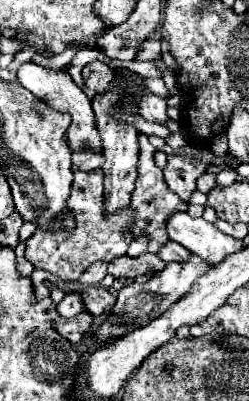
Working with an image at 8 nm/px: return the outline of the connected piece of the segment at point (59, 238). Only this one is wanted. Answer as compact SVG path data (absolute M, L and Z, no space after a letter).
M95 169L89 173L75 173L73 185L71 185L71 195L67 199L67 207L73 211L75 217L75 227L73 231L65 231L65 229L57 229L57 231L49 231L49 229L35 229L35 233L27 239L27 249L25 249L25 257L39 269L47 269L53 275L57 275L59 279L67 279L67 281L77 281L81 277L81 273L95 261L113 261L115 257L121 257L127 253L129 243L133 239L129 239L129 235L125 235L125 227L129 227L129 207L125 207L125 211L117 211L117 215L105 215L105 185L103 185L103 171Z

